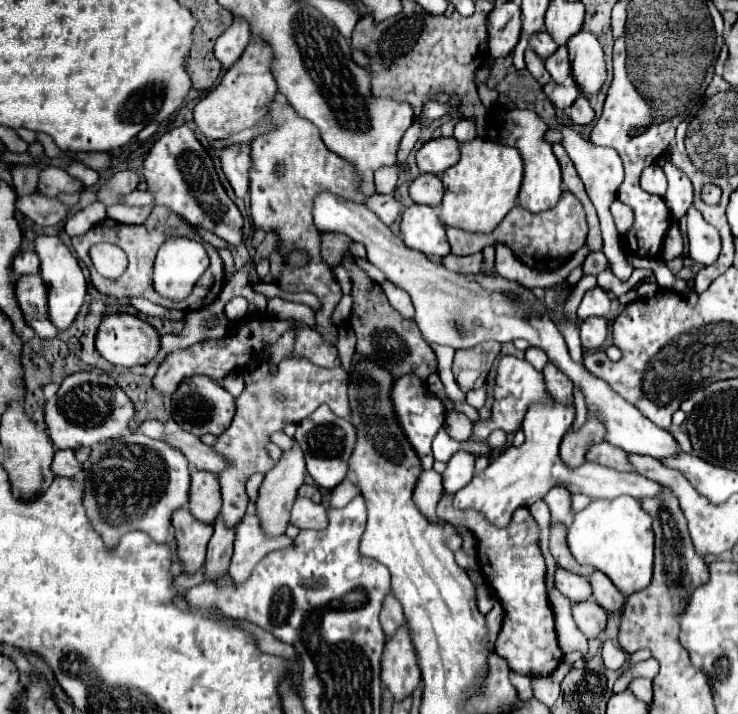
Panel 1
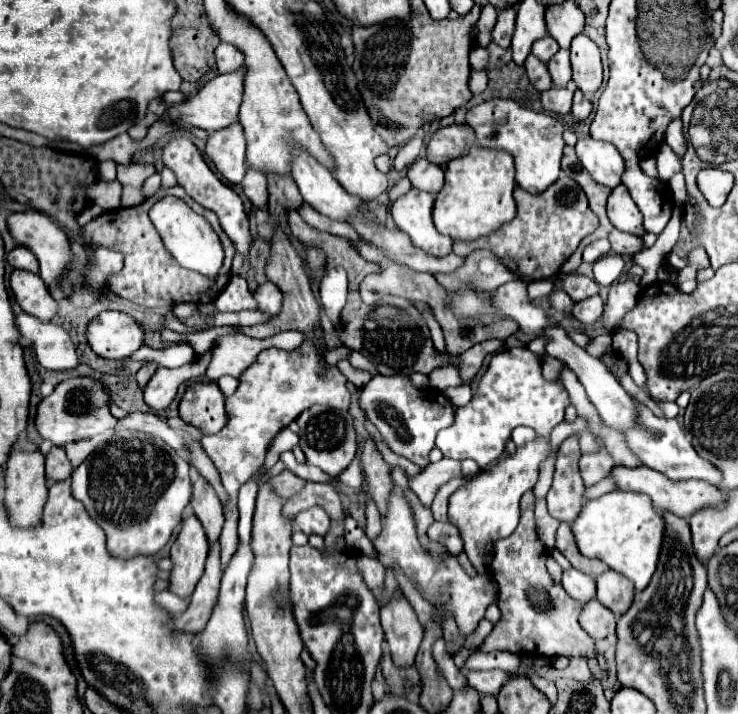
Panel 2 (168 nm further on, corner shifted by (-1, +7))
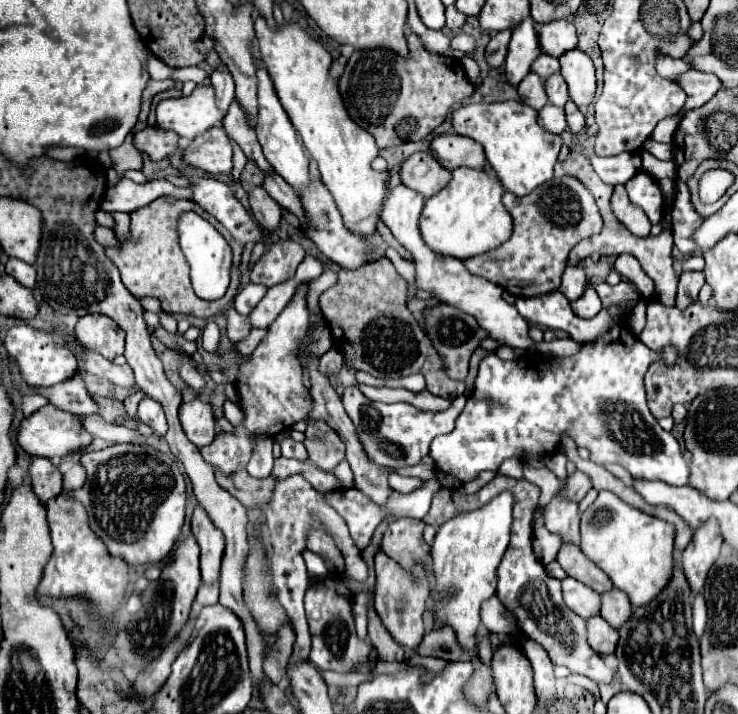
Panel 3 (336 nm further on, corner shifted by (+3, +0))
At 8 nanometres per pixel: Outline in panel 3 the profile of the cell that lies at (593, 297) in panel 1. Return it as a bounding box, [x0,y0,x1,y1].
[560,265,588,301]

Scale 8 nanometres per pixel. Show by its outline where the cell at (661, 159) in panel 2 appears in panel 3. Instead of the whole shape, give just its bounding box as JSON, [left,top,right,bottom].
[644,139,672,161]

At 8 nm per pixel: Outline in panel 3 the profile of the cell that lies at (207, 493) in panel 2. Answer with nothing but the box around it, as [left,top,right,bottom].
[192,505,224,583]

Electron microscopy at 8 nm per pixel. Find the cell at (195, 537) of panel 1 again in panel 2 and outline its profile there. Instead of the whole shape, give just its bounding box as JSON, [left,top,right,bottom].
[168,516,208,598]

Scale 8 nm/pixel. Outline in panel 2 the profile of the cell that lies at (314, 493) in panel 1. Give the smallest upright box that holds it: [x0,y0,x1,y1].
[268,470,306,498]

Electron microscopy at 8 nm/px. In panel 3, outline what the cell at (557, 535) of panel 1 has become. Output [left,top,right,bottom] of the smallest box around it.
[558,543,612,593]

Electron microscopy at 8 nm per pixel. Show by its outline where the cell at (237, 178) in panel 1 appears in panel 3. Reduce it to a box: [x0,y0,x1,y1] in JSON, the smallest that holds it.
[184,127,232,175]

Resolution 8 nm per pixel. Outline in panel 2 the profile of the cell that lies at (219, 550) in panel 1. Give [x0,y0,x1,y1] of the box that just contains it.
[174,546,222,634]

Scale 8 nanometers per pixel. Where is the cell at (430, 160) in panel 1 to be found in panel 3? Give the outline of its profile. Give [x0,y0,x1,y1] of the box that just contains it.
[430,133,486,171]

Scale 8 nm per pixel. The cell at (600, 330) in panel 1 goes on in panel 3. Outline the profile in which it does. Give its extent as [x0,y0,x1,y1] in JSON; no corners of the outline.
[570,287,602,319]

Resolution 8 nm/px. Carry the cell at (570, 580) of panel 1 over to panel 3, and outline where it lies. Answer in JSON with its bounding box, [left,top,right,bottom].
[562,577,600,619]

